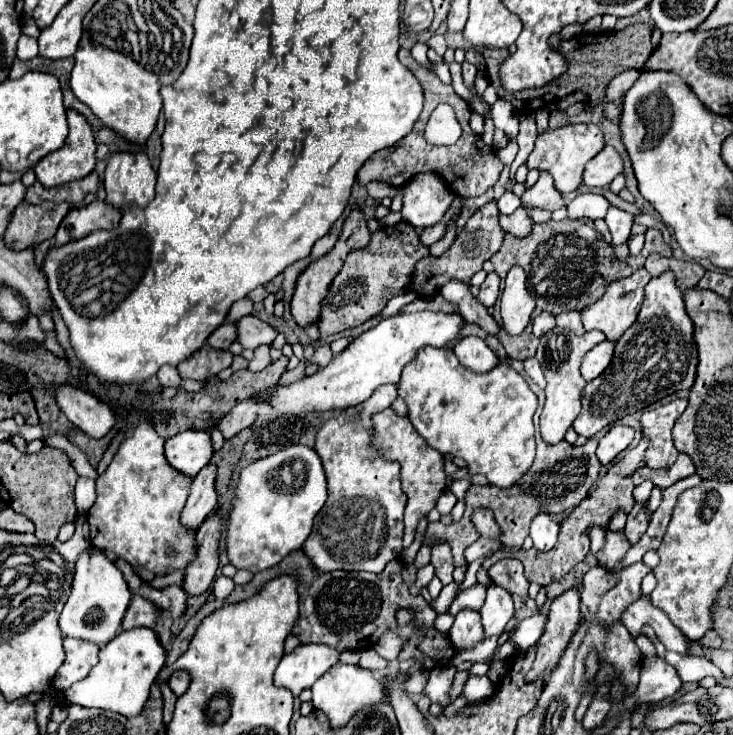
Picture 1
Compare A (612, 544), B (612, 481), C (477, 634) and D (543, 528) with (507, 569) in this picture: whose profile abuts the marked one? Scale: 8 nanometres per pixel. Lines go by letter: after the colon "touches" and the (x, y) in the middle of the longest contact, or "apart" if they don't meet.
A: apart
B: touches (519, 562)
C: apart
D: apart

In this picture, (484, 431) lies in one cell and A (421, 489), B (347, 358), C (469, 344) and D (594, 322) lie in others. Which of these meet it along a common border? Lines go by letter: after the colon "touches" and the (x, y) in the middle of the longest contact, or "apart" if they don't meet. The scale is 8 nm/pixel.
A: touches (424, 438)
B: touches (417, 355)
C: touches (468, 367)
D: apart

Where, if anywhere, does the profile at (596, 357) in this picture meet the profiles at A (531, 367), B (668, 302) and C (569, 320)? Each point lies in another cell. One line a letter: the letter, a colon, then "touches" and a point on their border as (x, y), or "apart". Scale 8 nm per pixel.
A: apart
B: touches (608, 366)
C: apart

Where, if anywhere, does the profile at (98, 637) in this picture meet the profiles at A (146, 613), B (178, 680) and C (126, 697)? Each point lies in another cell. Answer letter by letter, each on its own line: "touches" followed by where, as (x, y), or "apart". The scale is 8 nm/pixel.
A: touches (126, 612)
B: apart
C: touches (111, 639)

